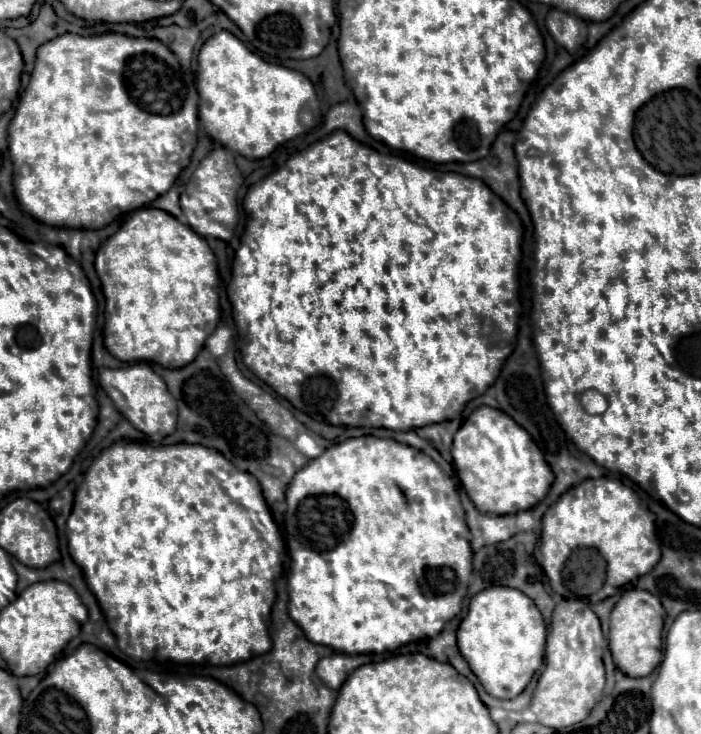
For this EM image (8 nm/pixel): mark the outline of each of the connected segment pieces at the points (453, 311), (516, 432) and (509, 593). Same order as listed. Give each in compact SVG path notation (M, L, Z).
M340 130L328 140L318 140L306 150L291 155L284 168L272 174L272 184L276 186L264 188L262 180L254 184L244 198L248 228L252 229L245 230L241 238L228 286L242 360L262 382L286 398L294 408L318 422L332 426L387 428L400 432L456 418L464 410L466 402L484 394L488 386L492 386L506 356L510 356L516 344L520 306L517 265L522 224L516 212L506 204L502 214L502 200L488 188L486 182L454 172L414 166L400 156L380 154L370 146L364 148L364 144L352 140Z
M476 408L454 434L452 458L456 474L480 512L516 514L536 506L550 490L554 474L530 434L502 410Z
M508 586L486 588L486 590L478 592L476 596L472 596L468 614L460 622L460 628L458 628L460 654L464 656L464 660L468 662L470 670L476 674L476 678L480 680L484 690L490 696L500 698L500 700L516 698L528 686L534 672L542 666L544 644L546 644L546 624L544 624L540 610L526 594L522 594L520 590L514 590L514 588L508 588Z

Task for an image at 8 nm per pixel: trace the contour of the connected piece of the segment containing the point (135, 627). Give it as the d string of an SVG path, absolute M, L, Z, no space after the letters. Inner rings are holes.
M120 440L120 442L112 444L110 448L106 448L98 456L98 460L92 462L92 466L88 468L88 472L84 476L84 482L76 490L71 515L67 521L68 550L70 556L74 558L74 562L82 568L88 588L98 598L98 604L100 604L100 608L108 620L108 626L118 640L118 648L122 652L145 661L174 660L174 662L196 662L196 664L206 662L206 664L214 664L214 666L230 666L230 664L250 660L252 656L258 656L258 654L264 654L270 650L266 620L270 616L270 608L276 598L274 574L266 560L266 552L262 548L260 534L252 526L252 520L246 516L246 510L238 508L238 504L234 504L234 502L238 502L240 506L244 506L246 510L250 510L254 514L264 516L268 512L268 506L262 496L258 480L252 474L238 470L226 456L222 456L218 450L212 450L208 446L188 446L188 444L150 446L150 444L140 444L140 442L132 442L132 440ZM186 462L194 462L202 468L198 468L198 466L192 468Z

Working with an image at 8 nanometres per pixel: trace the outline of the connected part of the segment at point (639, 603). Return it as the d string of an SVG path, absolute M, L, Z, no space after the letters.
M632 588L622 594L610 614L610 652L616 666L634 678L648 676L662 660L662 626L664 626L664 608L660 600L648 590Z

